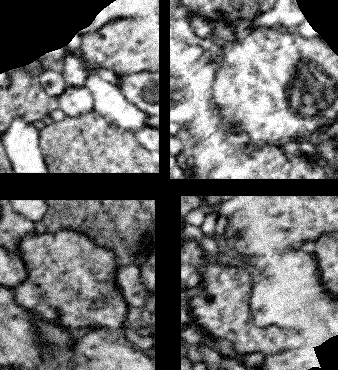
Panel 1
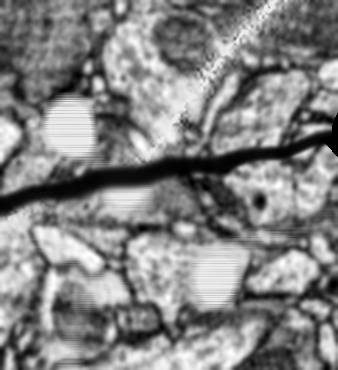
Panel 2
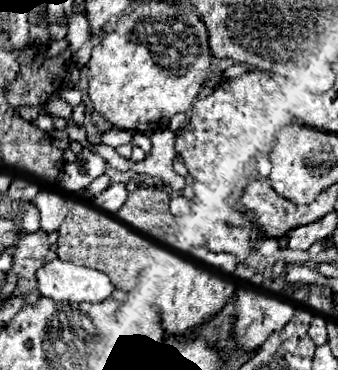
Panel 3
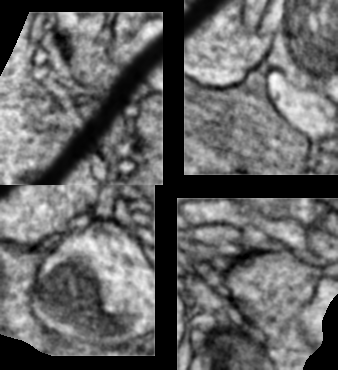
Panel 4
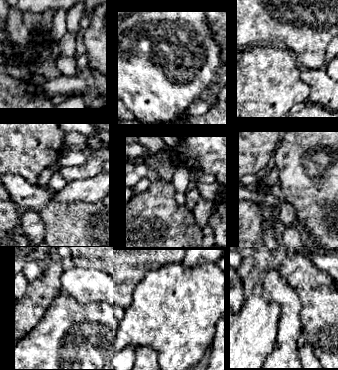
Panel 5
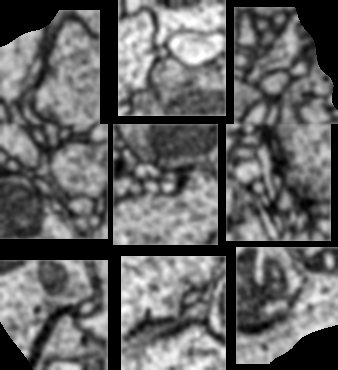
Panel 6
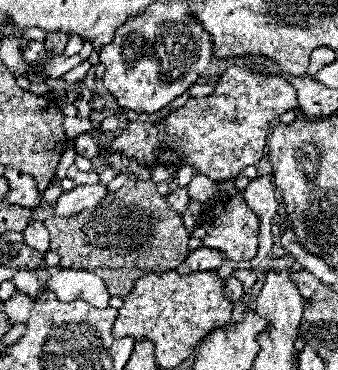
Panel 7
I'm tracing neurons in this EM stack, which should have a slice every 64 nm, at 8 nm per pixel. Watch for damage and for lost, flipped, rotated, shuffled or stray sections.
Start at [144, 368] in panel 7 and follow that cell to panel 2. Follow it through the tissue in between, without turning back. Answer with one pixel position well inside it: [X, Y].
[141, 322]

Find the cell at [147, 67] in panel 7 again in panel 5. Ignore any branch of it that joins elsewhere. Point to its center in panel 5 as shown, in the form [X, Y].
[149, 67]

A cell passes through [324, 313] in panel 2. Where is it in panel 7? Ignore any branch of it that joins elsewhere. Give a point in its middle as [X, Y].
[312, 365]

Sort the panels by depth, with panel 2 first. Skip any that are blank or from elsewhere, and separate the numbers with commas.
2, 1, 3, 4, 5, 7, 6

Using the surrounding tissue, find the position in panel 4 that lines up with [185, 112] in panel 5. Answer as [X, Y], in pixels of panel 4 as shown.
[90, 223]

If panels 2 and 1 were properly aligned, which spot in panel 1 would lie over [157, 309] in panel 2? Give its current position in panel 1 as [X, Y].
[30, 274]

